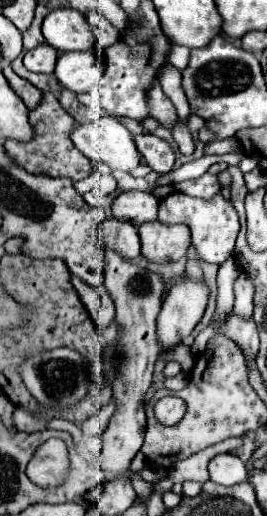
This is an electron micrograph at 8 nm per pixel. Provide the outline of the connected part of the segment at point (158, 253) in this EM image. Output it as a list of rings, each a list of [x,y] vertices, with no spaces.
[[[160,221],[138,227],[142,257],[150,263],[180,261],[190,247],[190,229],[186,225],[166,225]]]

